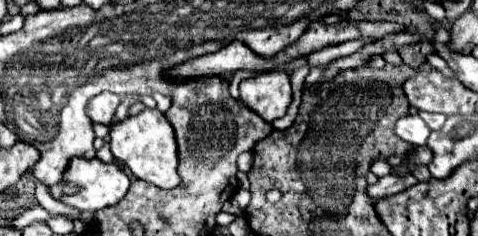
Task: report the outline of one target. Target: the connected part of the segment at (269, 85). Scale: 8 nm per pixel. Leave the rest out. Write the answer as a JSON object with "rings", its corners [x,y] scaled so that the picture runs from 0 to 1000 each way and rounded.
{"rings":[[[556,301],[502,352],[506,436],[569,521],[590,496],[611,436],[611,369],[598,301]]]}

